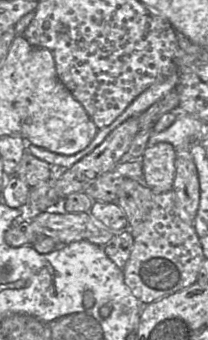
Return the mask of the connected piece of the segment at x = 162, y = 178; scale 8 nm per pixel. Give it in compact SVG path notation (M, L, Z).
M165 142L148 146L141 157L143 182L154 194L172 189L175 177L174 147Z

